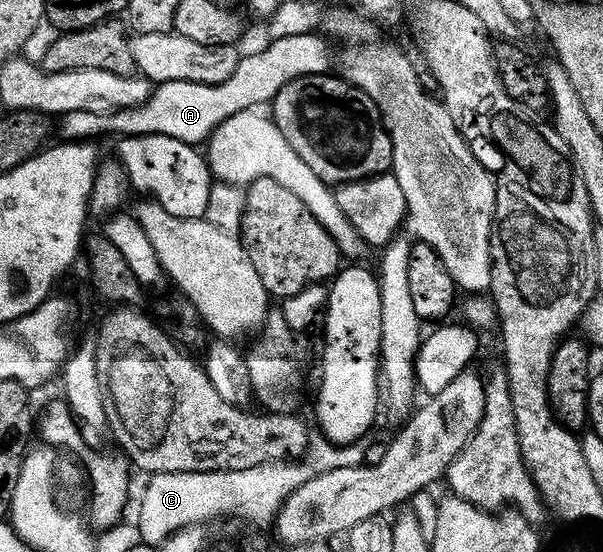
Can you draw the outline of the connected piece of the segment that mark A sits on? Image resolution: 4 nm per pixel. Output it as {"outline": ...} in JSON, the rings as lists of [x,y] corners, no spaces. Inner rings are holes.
{"outline":[[[319,33],[288,35],[282,39],[274,39],[267,43],[265,50],[260,50],[257,54],[245,53],[236,65],[234,72],[226,80],[218,84],[202,84],[201,82],[191,82],[190,80],[170,80],[161,82],[149,93],[148,99],[140,106],[131,106],[115,110],[109,114],[99,114],[98,112],[70,112],[63,115],[58,122],[58,130],[64,133],[65,139],[73,142],[83,142],[85,140],[96,140],[99,134],[116,134],[129,138],[135,134],[165,134],[174,140],[182,140],[193,144],[204,144],[211,134],[230,116],[234,116],[243,110],[260,108],[263,104],[271,103],[272,97],[290,80],[310,76],[311,74],[329,73],[328,66],[328,42],[327,37],[319,38]]]}

